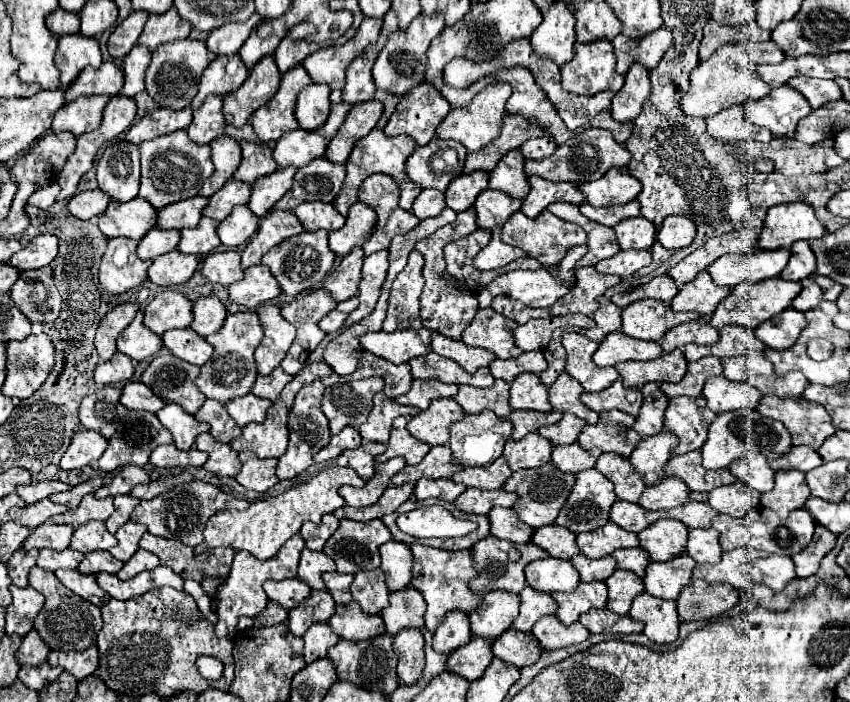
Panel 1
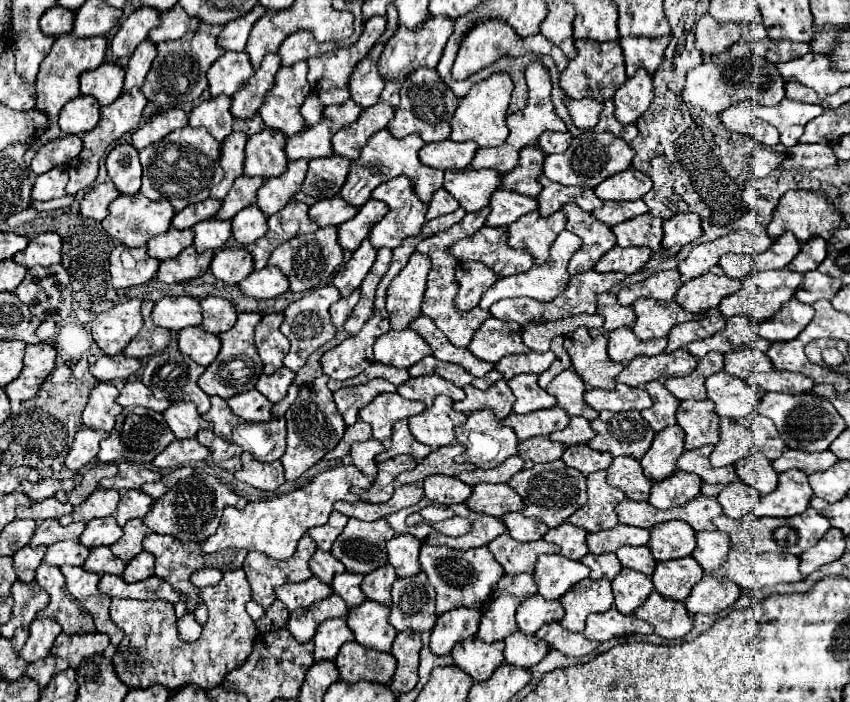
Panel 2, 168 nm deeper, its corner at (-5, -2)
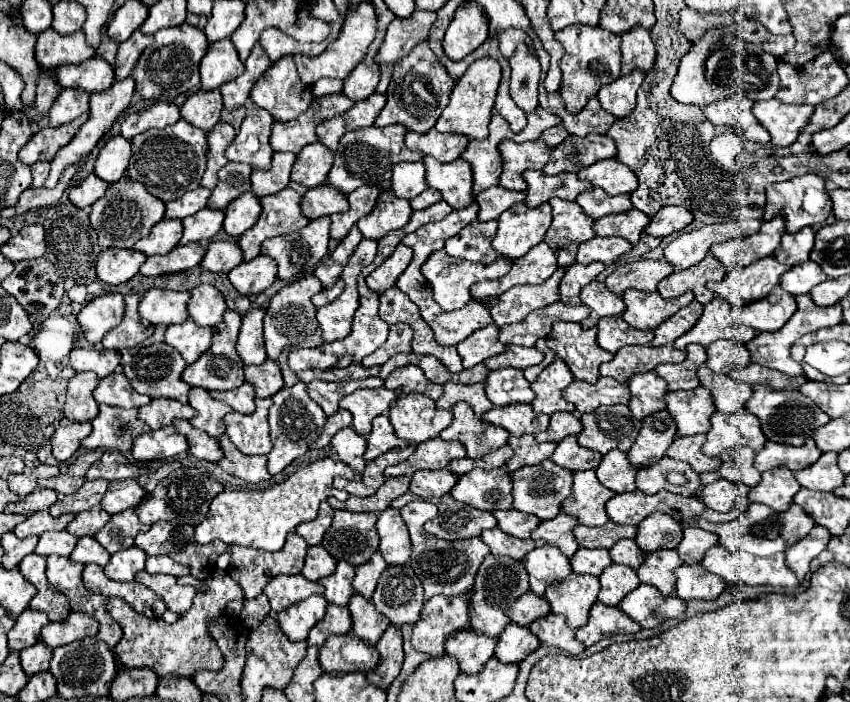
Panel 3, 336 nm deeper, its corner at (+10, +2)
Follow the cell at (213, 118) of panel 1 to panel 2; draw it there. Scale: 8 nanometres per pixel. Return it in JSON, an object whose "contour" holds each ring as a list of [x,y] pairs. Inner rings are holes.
{"contour":[[[219,95],[209,101],[203,101],[191,111],[189,125],[205,127],[221,143],[231,133],[233,117],[229,113],[229,105],[231,105],[231,97],[227,95]]]}

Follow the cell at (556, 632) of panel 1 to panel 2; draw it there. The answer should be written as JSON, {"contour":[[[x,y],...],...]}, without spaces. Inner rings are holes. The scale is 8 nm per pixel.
{"contour":[[[549,623],[547,625],[547,633],[543,635],[543,639],[557,651],[571,655],[571,657],[583,657],[585,653],[593,651],[599,643],[589,641],[583,633],[573,633],[563,629],[559,623]]]}

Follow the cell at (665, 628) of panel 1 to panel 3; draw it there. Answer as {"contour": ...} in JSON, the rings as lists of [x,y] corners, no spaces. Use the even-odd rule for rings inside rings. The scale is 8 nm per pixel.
{"contour":[[[638,585],[624,597],[620,609],[626,611],[642,627],[654,629],[666,619],[680,617],[686,611],[686,601],[676,595],[662,595],[652,585]]]}

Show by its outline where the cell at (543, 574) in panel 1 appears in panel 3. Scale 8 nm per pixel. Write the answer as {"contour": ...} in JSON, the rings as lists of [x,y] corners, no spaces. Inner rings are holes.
{"contour":[[[550,545],[538,547],[532,553],[528,553],[524,559],[524,565],[530,575],[530,589],[540,597],[544,595],[544,589],[548,585],[562,581],[572,573],[570,559]]]}

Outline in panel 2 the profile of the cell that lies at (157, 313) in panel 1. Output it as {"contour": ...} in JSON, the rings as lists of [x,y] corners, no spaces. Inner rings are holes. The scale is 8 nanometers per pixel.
{"contour":[[[163,297],[153,307],[153,323],[171,331],[201,325],[201,307],[195,297]]]}

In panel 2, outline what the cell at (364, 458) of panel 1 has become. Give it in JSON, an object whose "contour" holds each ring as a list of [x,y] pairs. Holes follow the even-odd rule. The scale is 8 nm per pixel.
{"contour":[[[369,439],[365,443],[353,443],[351,445],[351,461],[353,465],[363,471],[367,477],[375,479],[377,477],[377,465],[375,465],[375,455],[379,455],[381,451],[385,451],[383,443]]]}

